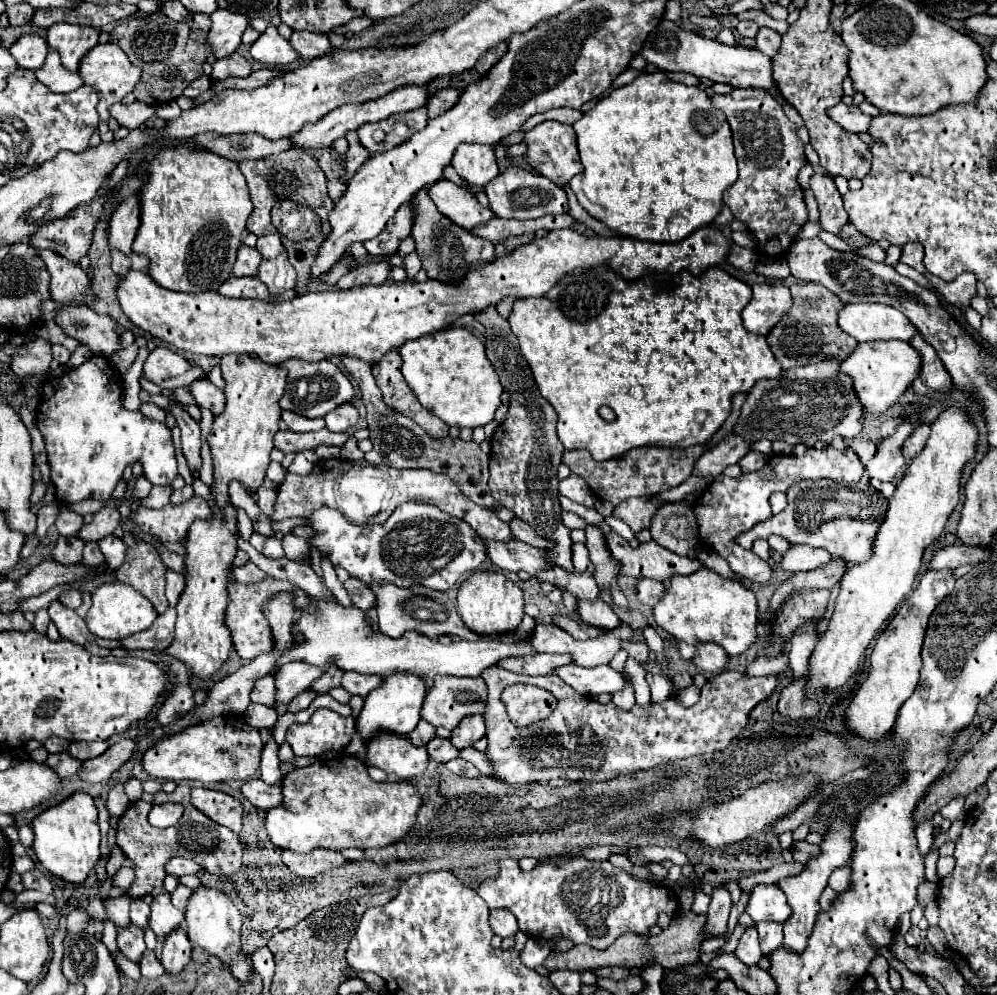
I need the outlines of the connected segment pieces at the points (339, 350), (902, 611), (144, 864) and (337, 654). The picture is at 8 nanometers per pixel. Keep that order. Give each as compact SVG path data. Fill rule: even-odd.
M710 226L698 228L694 234L674 244L654 244L632 238L586 238L566 228L522 244L504 258L472 266L458 284L406 280L400 284L358 286L352 290L308 292L282 302L258 302L224 298L212 290L200 294L170 292L158 286L148 274L128 270L118 282L116 296L134 326L192 354L256 354L268 364L282 364L288 358L318 362L348 354L376 364L386 352L400 348L404 342L444 330L458 316L484 310L488 304L498 304L504 296L544 296L574 268L590 268L606 262L626 280L640 278L644 272L676 274L678 270L690 270L692 274L702 274L706 268L724 262L728 252L730 242L718 228Z
M952 570L926 572L918 582L916 590L896 610L896 616L890 620L886 630L878 636L870 656L870 662L872 662L870 676L860 686L852 704L846 710L846 720L852 732L864 738L882 738L886 732L892 730L902 702L918 686L918 676L920 676L918 672L922 666L920 648L922 648L928 618L934 612L934 608L952 592L954 582L956 578Z
M180 782L172 794L156 792L152 802L144 802L144 800L132 802L128 806L128 810L124 812L124 816L120 816L120 822L116 826L116 844L122 848L122 852L128 856L128 860L134 862L136 880L130 888L130 894L138 896L138 898L142 898L144 894L156 894L162 890L162 882L166 876L164 864L174 856L190 858L190 860L198 862L206 872L216 874L216 876L232 876L242 866L242 846L240 846L238 834L212 822L206 814L202 814L200 810L196 810L190 804L188 782ZM166 802L178 802L184 806L184 814L182 814L180 822L174 828L166 828L166 830L150 826L150 822L148 822L150 808L154 804L166 804Z
M312 598L312 602L302 610L298 622L294 622L292 636L304 634L304 642L298 644L292 652L286 652L276 663L280 667L286 662L300 660L314 666L326 666L328 662L336 664L344 672L358 672L358 674L376 674L376 676L390 676L392 672L412 672L426 680L432 680L436 674L450 674L450 676L480 676L484 668L494 666L502 658L508 656L526 656L534 654L528 644L530 632L534 628L534 618L524 616L522 624L514 630L514 642L500 642L500 640L458 640L448 646L440 644L438 640L430 640L422 634L406 632L400 638L388 638L382 632L374 632L366 620L362 618L362 610L342 606L340 602L330 602L326 598Z

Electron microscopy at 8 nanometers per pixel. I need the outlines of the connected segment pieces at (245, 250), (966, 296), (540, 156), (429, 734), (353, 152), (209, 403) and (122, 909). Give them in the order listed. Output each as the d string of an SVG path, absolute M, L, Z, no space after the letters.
M242 244L238 248L238 258L234 262L234 268L232 268L232 274L234 276L254 276L256 270L258 270L258 264L260 264L260 254L256 248L248 248L246 244Z
M962 274L954 282L944 282L936 276L928 276L928 282L936 288L936 292L954 308L954 310L964 310L970 306L972 298L978 296L976 292L976 278L974 274Z
M542 122L538 126L534 126L530 132L524 134L522 140L528 150L522 156L524 162L534 168L538 174L550 178L554 184L558 186L566 186L570 182L570 178L574 178L576 174L582 172L582 164L578 158L578 150L576 150L576 136L574 136L574 128L560 124L560 122Z
M420 720L418 726L408 734L408 740L414 746L422 746L422 744L428 744L434 736L436 736L436 728L432 724L428 724L426 720Z
M348 132L348 142L350 142L350 150L346 152L346 184L348 184L348 180L356 174L356 170L360 168L360 164L366 160L366 158L370 158L370 152L358 142L358 136L356 136L356 132Z
M200 378L200 380L192 382L192 396L194 396L196 404L200 404L200 408L210 410L214 416L222 414L226 396L224 396L224 392L222 392L220 388L216 388L208 378Z
M120 896L120 898L114 898L114 900L104 900L104 906L106 906L108 918L118 928L126 928L130 924L130 898Z

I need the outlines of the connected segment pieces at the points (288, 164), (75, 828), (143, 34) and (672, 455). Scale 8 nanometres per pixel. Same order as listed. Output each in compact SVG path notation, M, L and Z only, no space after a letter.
M286 150L282 154L262 158L262 160L242 160L238 166L248 182L250 198L254 204L254 210L248 216L248 230L252 234L266 236L270 232L276 232L276 228L268 224L268 214L280 200L292 200L296 204L304 204L312 208L318 216L322 216L324 228L328 228L328 212L334 208L334 202L326 192L326 176L310 154L302 150Z
M74 792L60 804L40 812L32 820L34 830L34 852L38 862L52 872L54 876L80 884L88 878L88 870L94 868L94 864L100 858L100 830L98 830L98 810L94 806L92 796L86 792Z
M162 12L134 14L126 22L120 22L112 30L112 42L116 42L128 56L128 60L142 70L142 82L134 86L138 102L158 106L182 96L184 88L202 74L202 64L210 58L206 48L206 34L210 30L210 16L188 14L182 22L166 18Z
M706 444L702 446L690 446L686 450L670 450L670 448L656 448L656 446L642 446L628 450L622 454L622 458L610 458L604 462L596 462L588 450L564 450L562 462L578 476L582 476L588 486L592 488L594 496L598 500L610 502L612 506L618 506L622 500L632 496L648 496L648 494L660 494L670 488L676 488L682 484L694 468L694 462L706 452Z

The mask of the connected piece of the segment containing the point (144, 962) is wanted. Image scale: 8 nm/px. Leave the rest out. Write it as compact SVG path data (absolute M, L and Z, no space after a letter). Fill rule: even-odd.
M146 950L146 954L142 954L138 966L140 966L140 970L142 970L142 976L146 976L146 978L158 978L158 976L164 974L162 964L158 962L158 958L154 956L152 950Z

